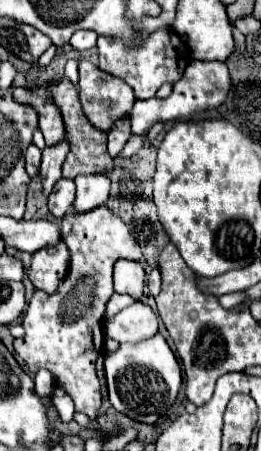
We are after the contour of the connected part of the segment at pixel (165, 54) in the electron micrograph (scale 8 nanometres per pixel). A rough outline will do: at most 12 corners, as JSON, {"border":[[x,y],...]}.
{"border":[[174,30],[140,48],[98,38],[98,68],[122,78],[138,100],[182,78],[190,50]]}

